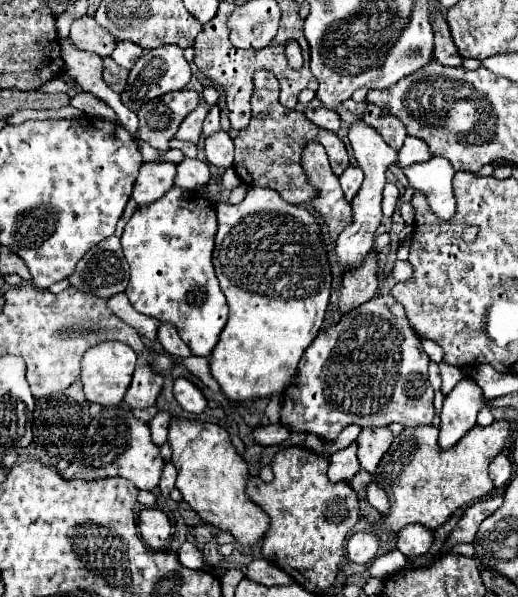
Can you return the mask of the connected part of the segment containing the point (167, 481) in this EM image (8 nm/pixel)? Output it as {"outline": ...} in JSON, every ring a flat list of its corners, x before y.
{"outline":[[166,463,164,465,164,473,162,473,162,479,160,479,160,491,162,491,162,495,170,495,170,491,172,491,172,487,174,487,174,483,176,483,176,467,172,465,172,463]]}

